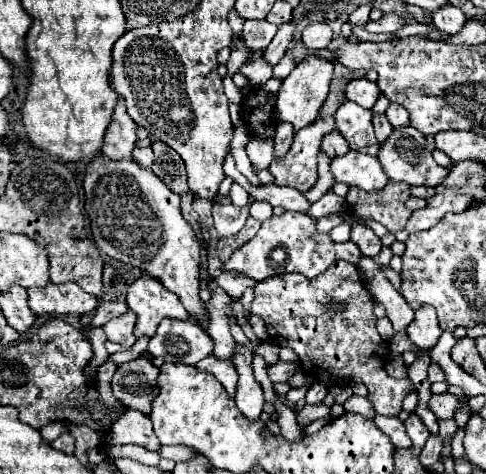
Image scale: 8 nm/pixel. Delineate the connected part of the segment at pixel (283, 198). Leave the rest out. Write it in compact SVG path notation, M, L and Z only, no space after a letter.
M227 154L223 170L226 176L233 178L235 182L243 186L249 194L253 194L257 200L265 200L271 206L283 206L285 210L295 210L301 214L307 214L311 208L311 202L299 194L293 188L285 188L285 186L275 186L275 184L267 184L267 186L253 186L249 180L240 172L235 171L235 162L231 154Z

